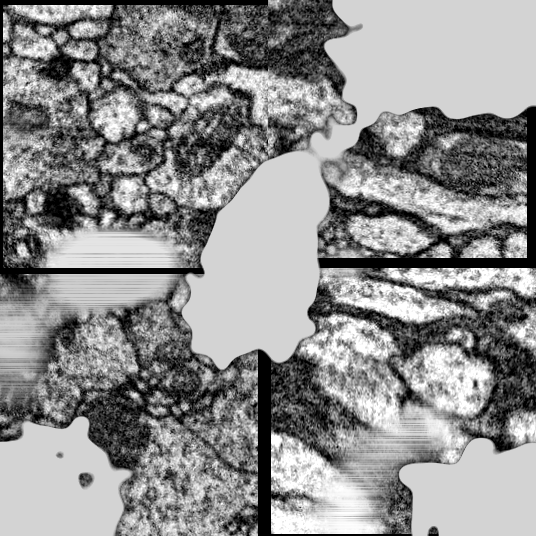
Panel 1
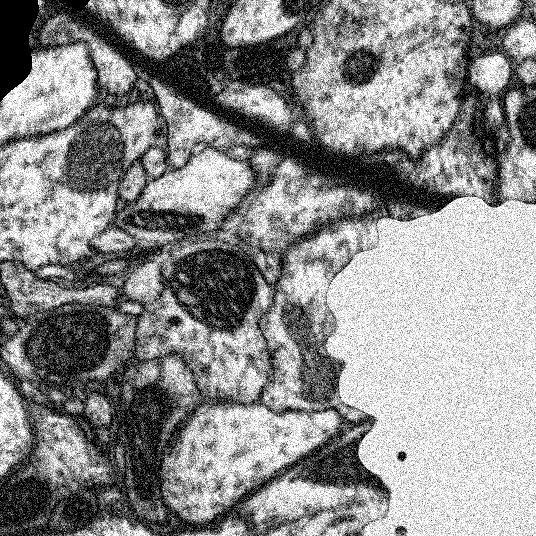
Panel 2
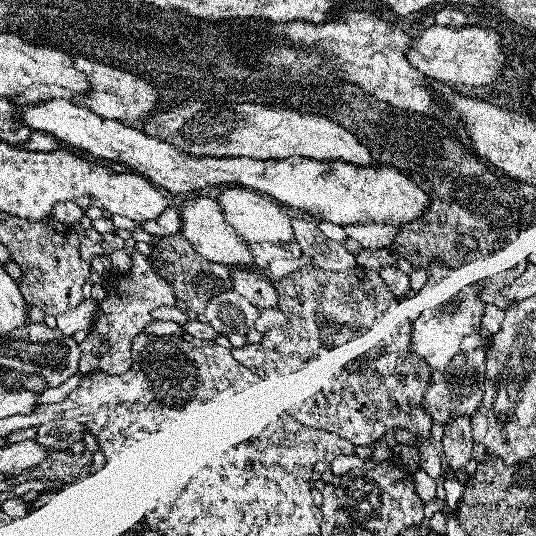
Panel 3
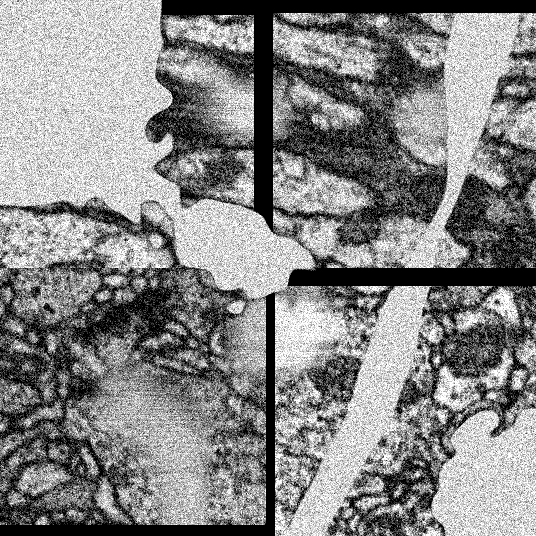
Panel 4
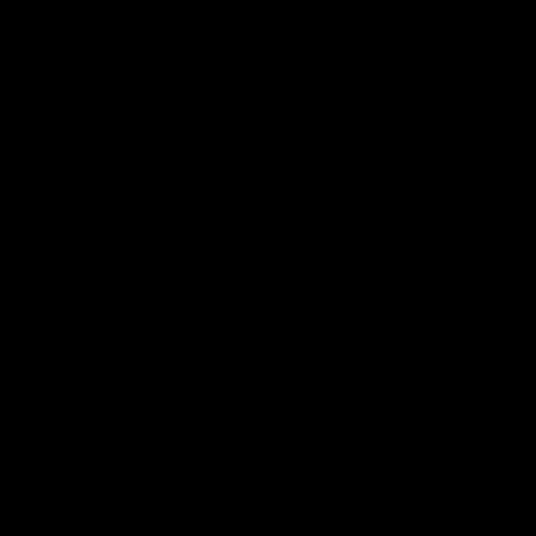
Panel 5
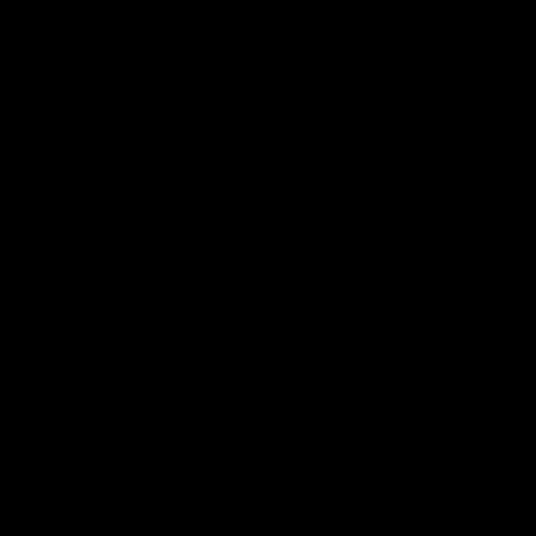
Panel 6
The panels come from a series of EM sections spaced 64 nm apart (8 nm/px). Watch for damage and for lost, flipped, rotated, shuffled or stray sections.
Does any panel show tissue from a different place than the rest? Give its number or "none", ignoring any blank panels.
2

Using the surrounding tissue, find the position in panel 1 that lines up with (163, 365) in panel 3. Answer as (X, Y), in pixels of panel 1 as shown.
(111, 426)

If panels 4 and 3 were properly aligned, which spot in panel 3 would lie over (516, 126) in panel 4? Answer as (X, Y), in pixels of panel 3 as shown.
(458, 58)

